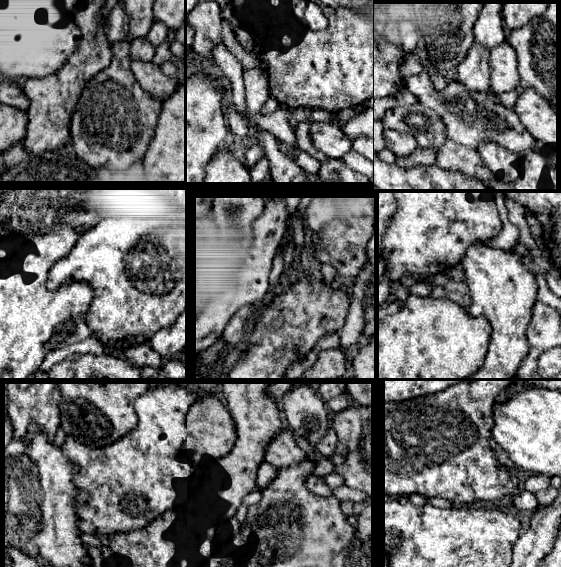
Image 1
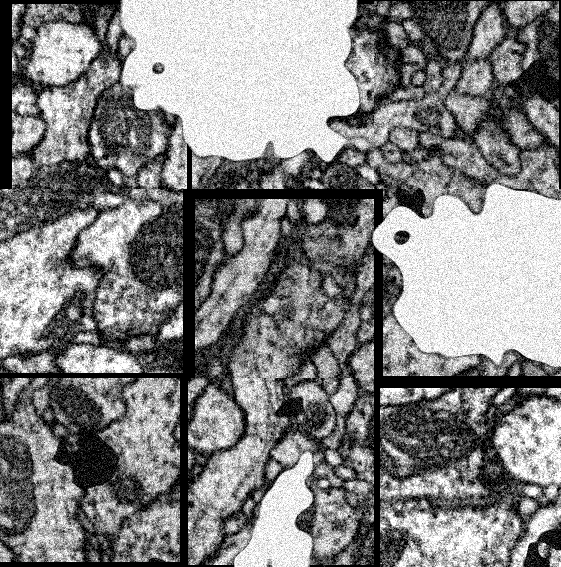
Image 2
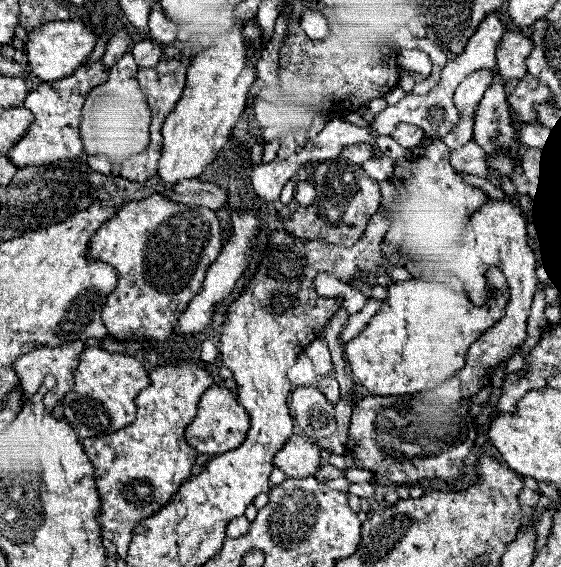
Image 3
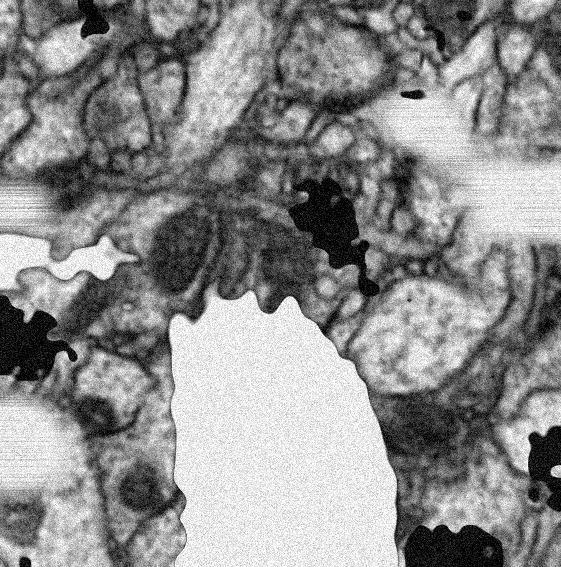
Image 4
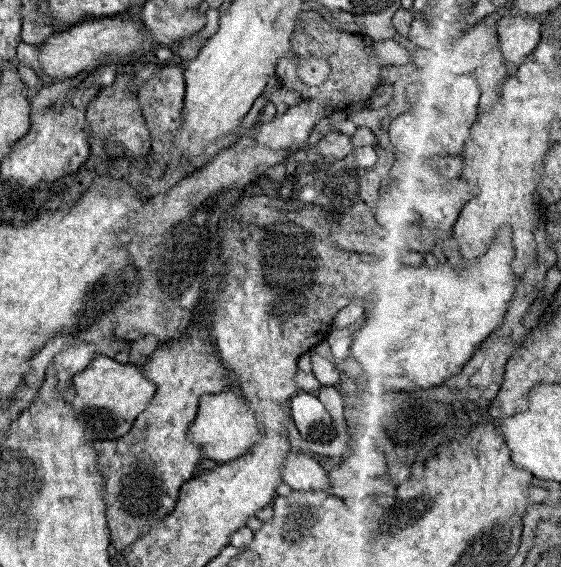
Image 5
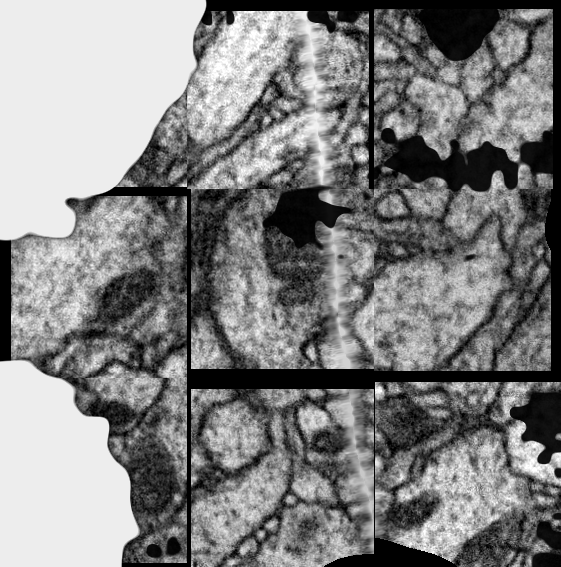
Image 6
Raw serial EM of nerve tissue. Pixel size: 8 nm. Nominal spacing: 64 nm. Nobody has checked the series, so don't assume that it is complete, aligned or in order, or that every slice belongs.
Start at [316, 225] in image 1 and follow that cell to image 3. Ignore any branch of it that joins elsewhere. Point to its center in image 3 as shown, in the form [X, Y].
[306, 194]

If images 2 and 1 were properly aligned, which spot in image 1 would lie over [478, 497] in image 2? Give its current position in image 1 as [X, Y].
[482, 491]

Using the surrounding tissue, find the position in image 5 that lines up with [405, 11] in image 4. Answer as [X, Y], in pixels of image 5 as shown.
[404, 18]

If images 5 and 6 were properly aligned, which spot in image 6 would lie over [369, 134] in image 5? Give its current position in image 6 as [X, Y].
[364, 132]

